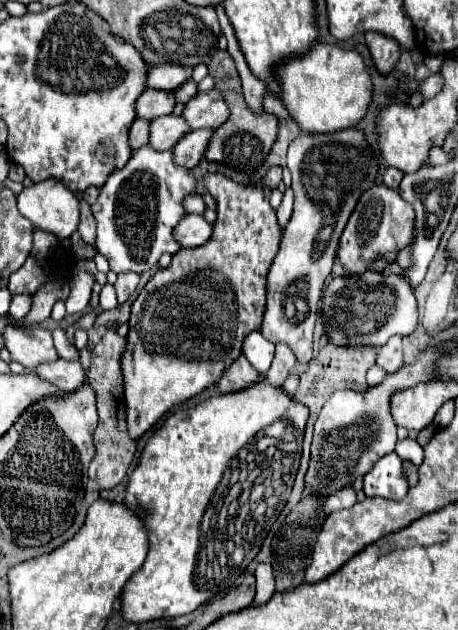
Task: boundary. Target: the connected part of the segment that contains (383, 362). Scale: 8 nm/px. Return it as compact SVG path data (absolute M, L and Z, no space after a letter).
M395 336L377 350L377 366L385 372L395 372L403 366L403 338Z

